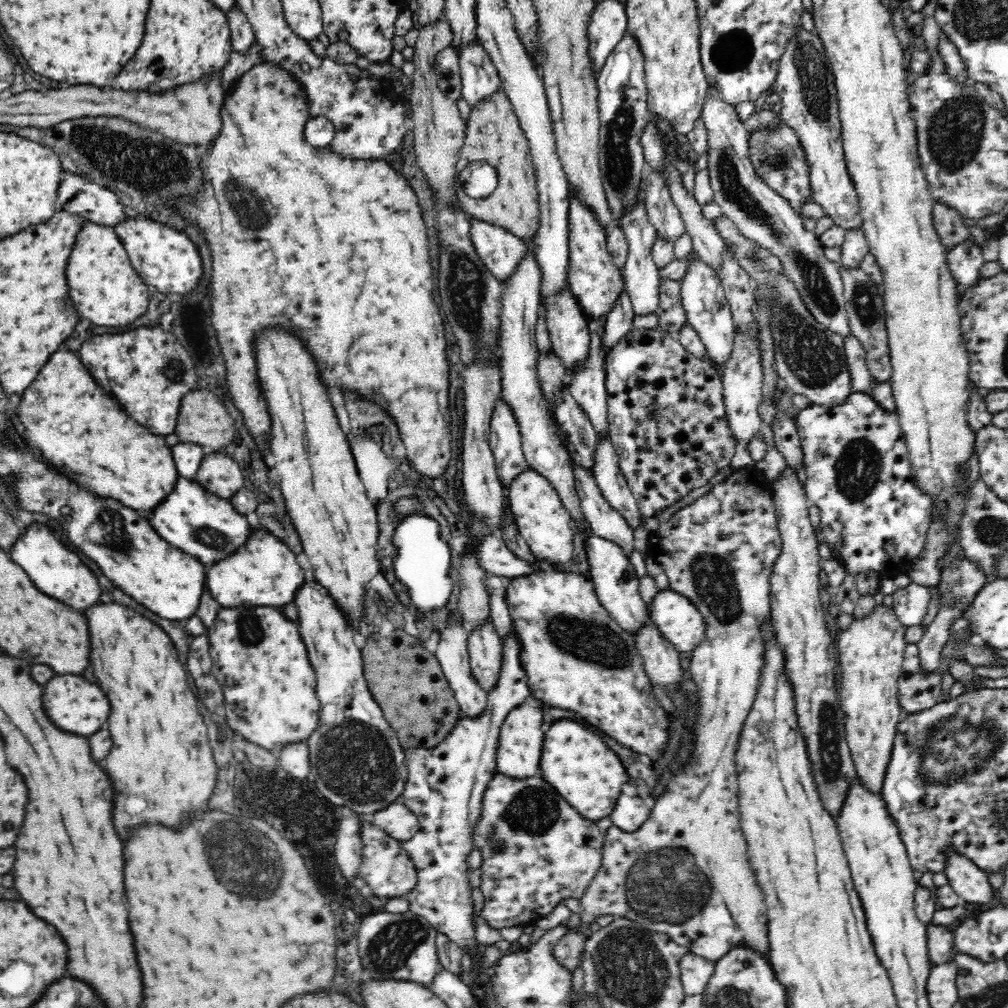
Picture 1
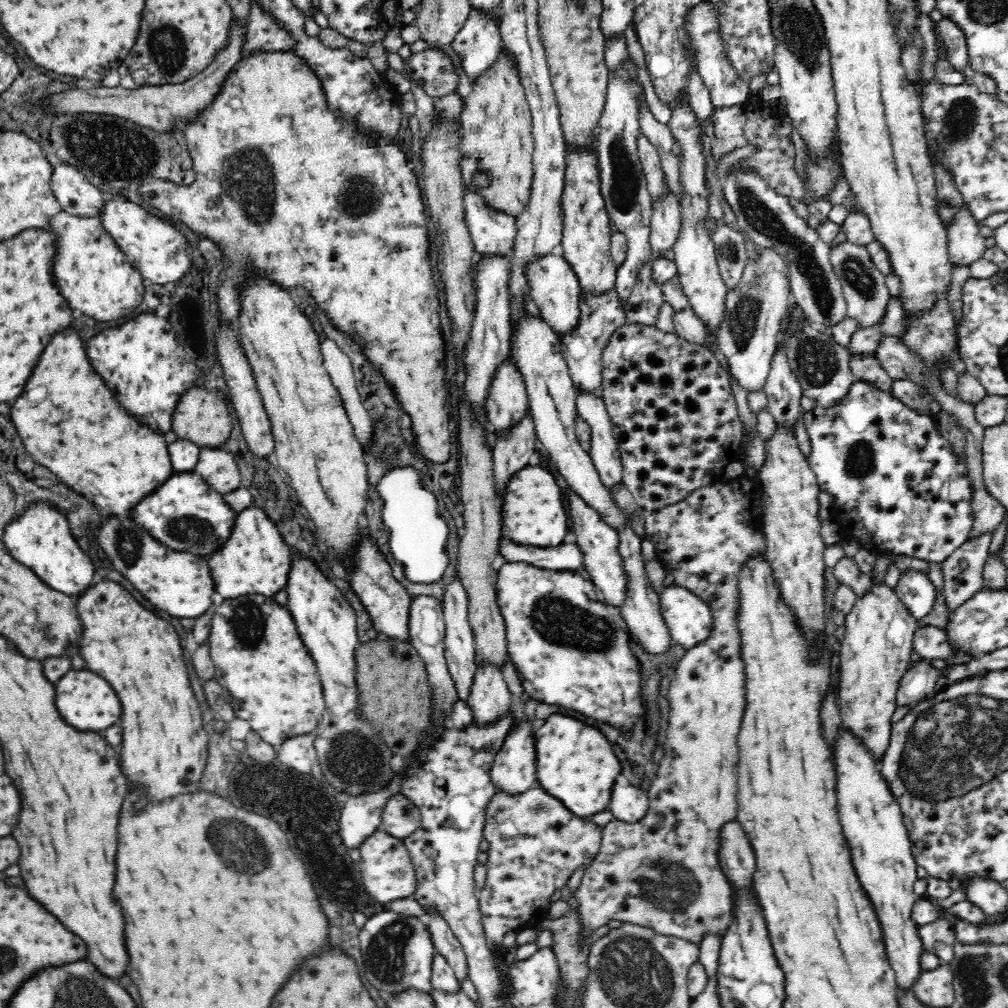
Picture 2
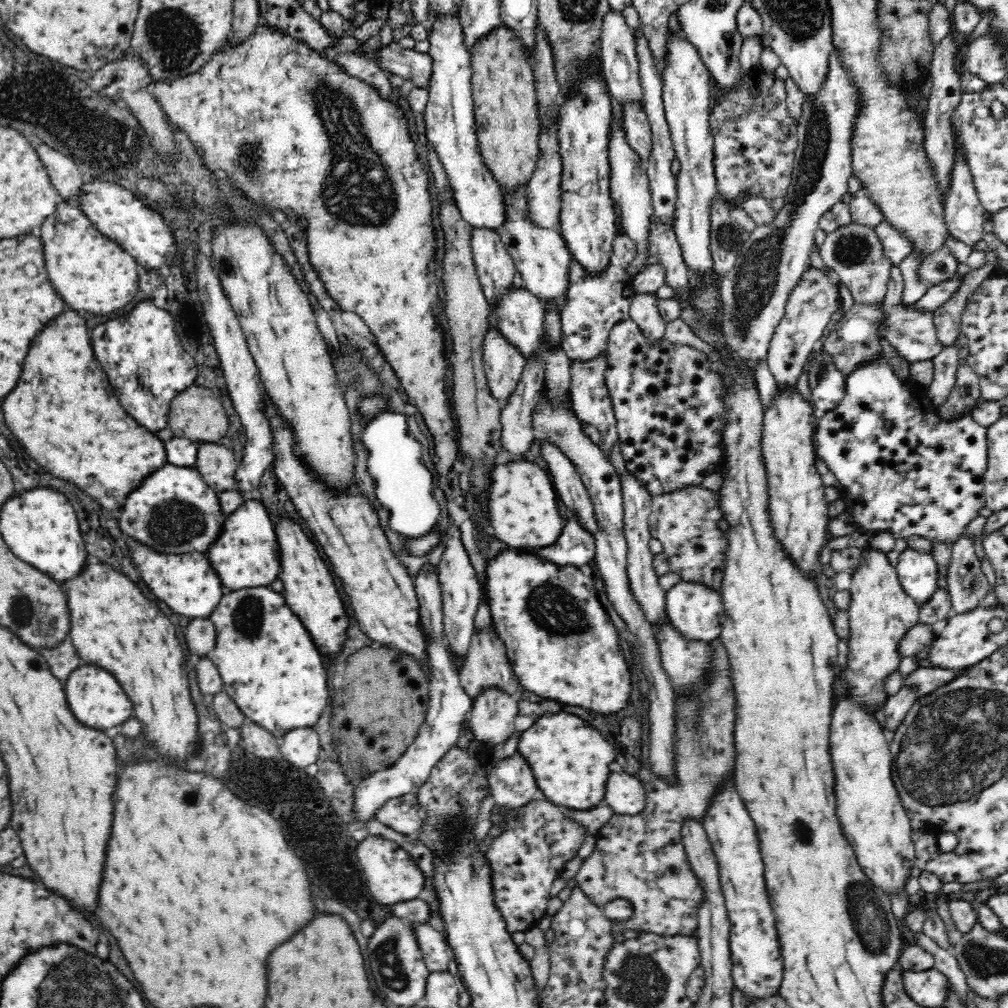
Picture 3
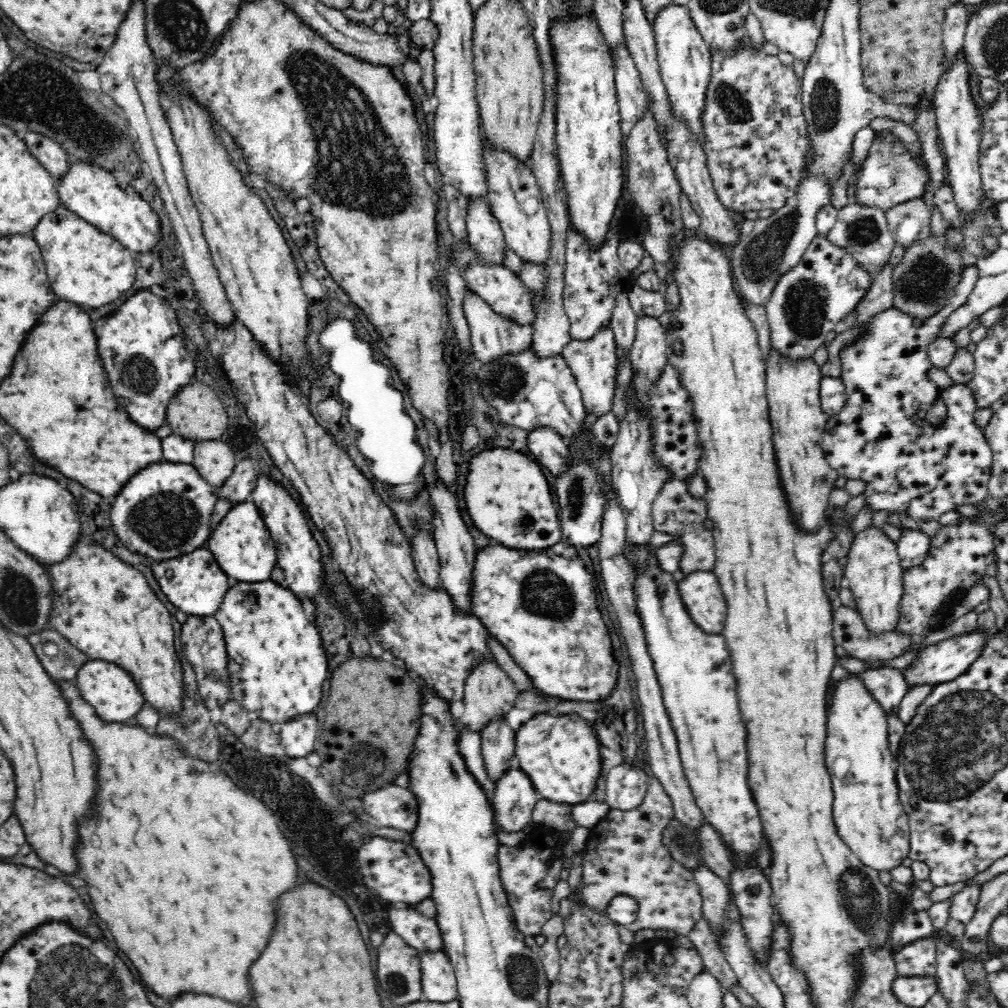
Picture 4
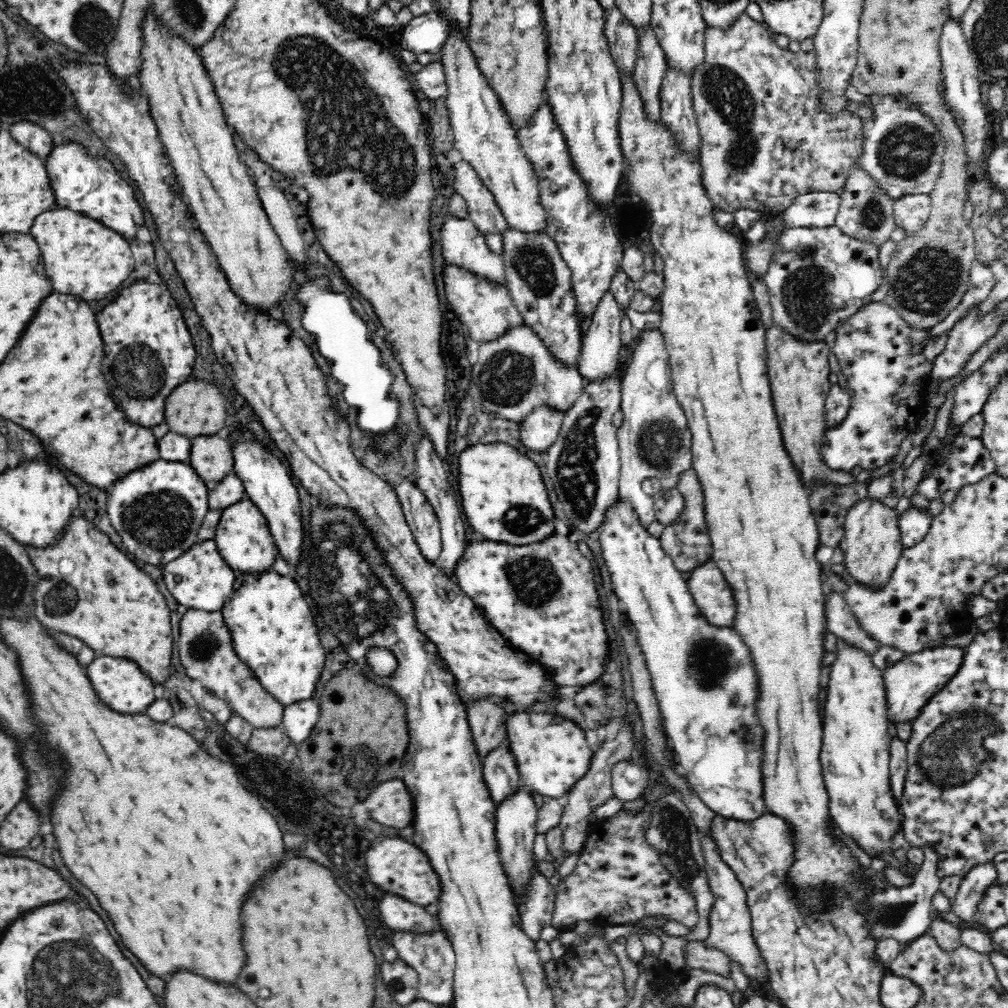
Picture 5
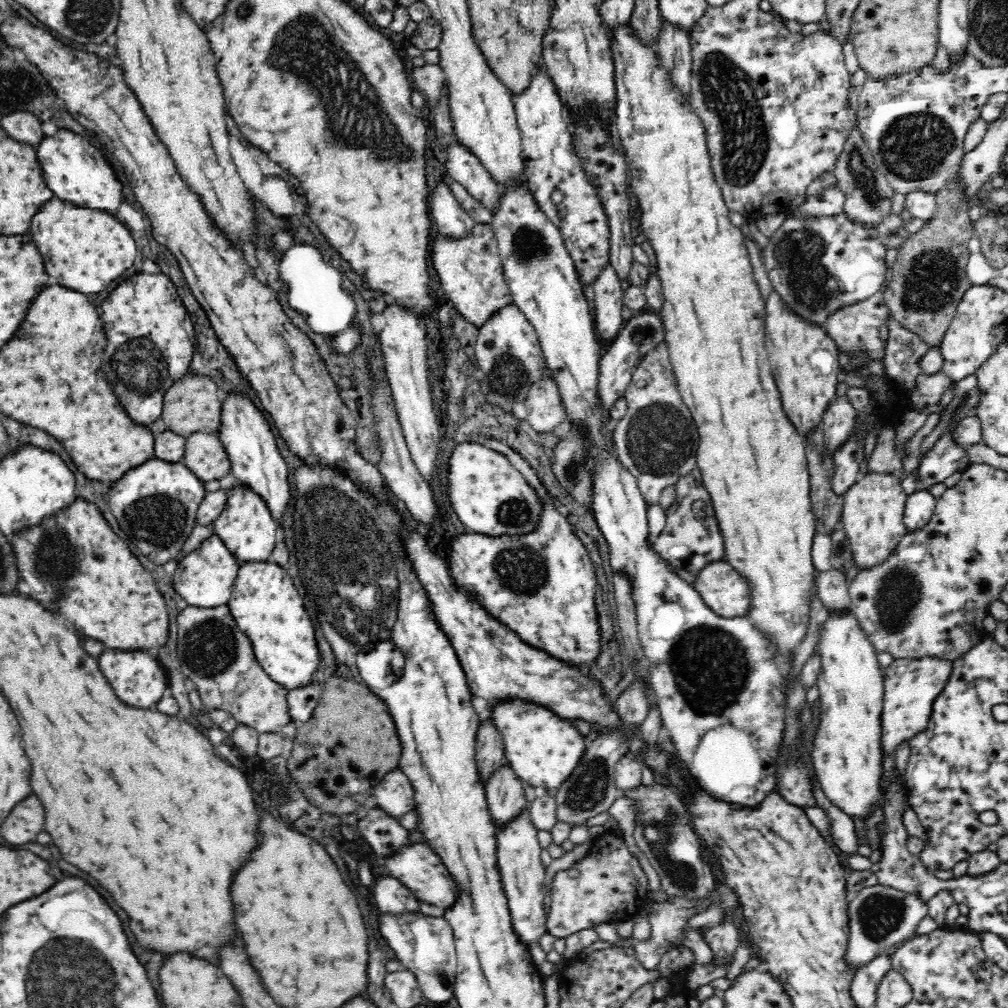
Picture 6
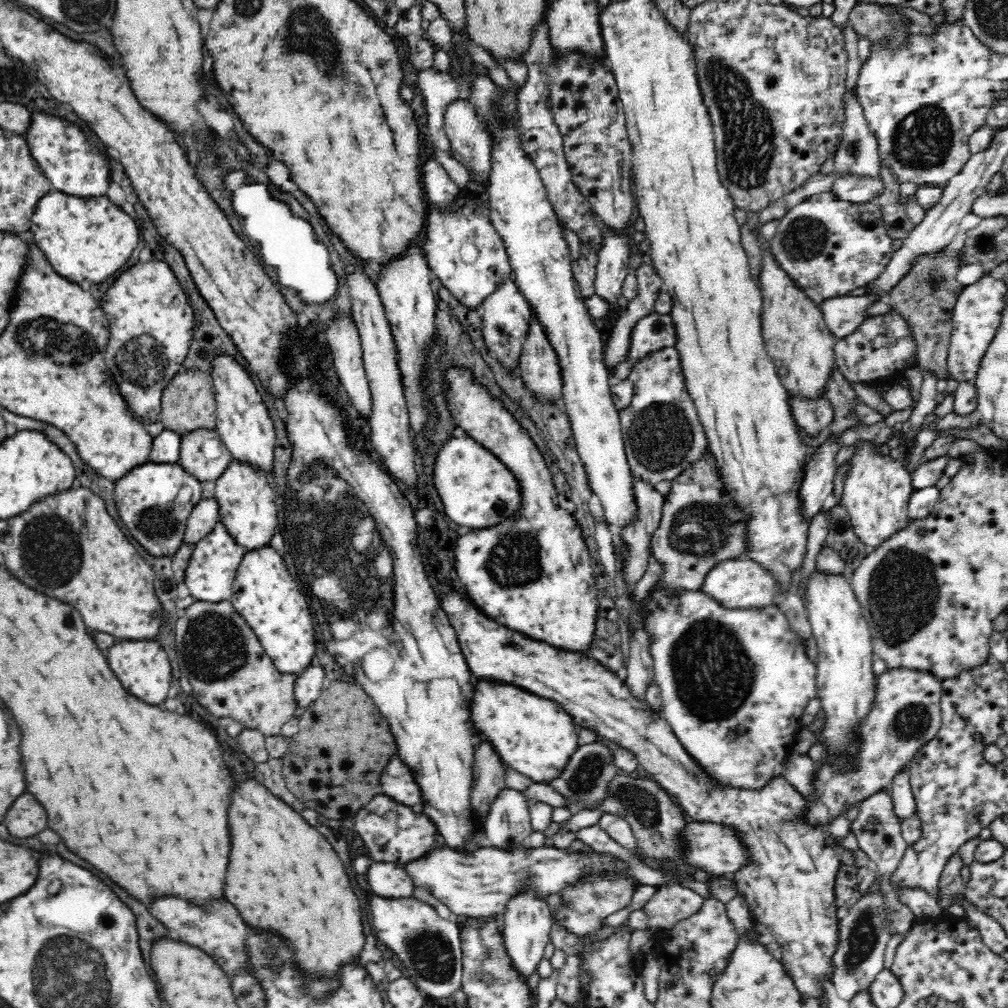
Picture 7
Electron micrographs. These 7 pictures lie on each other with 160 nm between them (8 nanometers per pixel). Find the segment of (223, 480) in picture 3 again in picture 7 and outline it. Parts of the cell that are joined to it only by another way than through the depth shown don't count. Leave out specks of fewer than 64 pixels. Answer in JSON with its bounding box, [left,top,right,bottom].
[180,430,232,482]

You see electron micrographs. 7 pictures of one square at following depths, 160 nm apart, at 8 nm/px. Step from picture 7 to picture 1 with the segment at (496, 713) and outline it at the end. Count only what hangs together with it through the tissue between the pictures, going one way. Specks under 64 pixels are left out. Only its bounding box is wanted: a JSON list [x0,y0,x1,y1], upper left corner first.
[540,720,628,822]

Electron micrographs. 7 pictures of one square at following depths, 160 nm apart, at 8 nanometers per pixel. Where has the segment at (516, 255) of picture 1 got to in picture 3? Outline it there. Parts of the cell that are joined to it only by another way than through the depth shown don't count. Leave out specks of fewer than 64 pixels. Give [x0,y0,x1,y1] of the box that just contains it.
[421,17,506,234]

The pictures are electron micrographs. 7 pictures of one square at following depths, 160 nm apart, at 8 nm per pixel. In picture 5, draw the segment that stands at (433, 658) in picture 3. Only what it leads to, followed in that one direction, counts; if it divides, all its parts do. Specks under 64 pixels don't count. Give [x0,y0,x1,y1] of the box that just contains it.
[394,480,441,564]

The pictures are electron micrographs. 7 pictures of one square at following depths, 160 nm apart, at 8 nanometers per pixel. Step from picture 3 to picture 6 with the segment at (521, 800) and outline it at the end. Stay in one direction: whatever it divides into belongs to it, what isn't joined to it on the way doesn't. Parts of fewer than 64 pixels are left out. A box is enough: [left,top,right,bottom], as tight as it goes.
[497,805,547,947]

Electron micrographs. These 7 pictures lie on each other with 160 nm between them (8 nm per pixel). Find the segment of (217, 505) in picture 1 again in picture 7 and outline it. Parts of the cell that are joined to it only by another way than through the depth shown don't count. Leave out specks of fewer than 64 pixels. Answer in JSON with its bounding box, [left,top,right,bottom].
[114,462,203,557]

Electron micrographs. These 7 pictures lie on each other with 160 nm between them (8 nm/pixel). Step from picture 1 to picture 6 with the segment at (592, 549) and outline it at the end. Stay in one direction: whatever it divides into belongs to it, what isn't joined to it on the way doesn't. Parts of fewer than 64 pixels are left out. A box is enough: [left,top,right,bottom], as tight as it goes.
[524,375,567,433]

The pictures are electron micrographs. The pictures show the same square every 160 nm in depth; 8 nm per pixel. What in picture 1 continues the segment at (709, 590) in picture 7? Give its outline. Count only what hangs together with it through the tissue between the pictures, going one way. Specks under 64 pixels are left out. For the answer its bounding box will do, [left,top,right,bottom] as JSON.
[649,589,704,652]

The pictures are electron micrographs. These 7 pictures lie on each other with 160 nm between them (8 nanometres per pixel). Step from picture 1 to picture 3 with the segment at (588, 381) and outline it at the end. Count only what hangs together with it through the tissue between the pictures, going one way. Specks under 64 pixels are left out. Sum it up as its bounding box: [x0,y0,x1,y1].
[561,260,636,362]

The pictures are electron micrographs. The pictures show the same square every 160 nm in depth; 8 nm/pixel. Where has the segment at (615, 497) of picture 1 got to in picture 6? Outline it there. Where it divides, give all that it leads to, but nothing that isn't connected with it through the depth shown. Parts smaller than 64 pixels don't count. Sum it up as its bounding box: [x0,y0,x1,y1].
[593,266,626,350]

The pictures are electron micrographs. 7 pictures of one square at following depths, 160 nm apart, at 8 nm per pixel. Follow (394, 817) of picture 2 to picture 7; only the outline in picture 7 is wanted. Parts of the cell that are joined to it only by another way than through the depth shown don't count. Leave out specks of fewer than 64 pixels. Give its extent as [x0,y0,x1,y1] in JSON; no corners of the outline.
[380,754,420,807]

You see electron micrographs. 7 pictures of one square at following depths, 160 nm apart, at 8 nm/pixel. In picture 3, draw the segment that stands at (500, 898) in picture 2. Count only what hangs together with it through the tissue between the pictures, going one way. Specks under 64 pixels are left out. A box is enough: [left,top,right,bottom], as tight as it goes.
[485,800,588,935]

